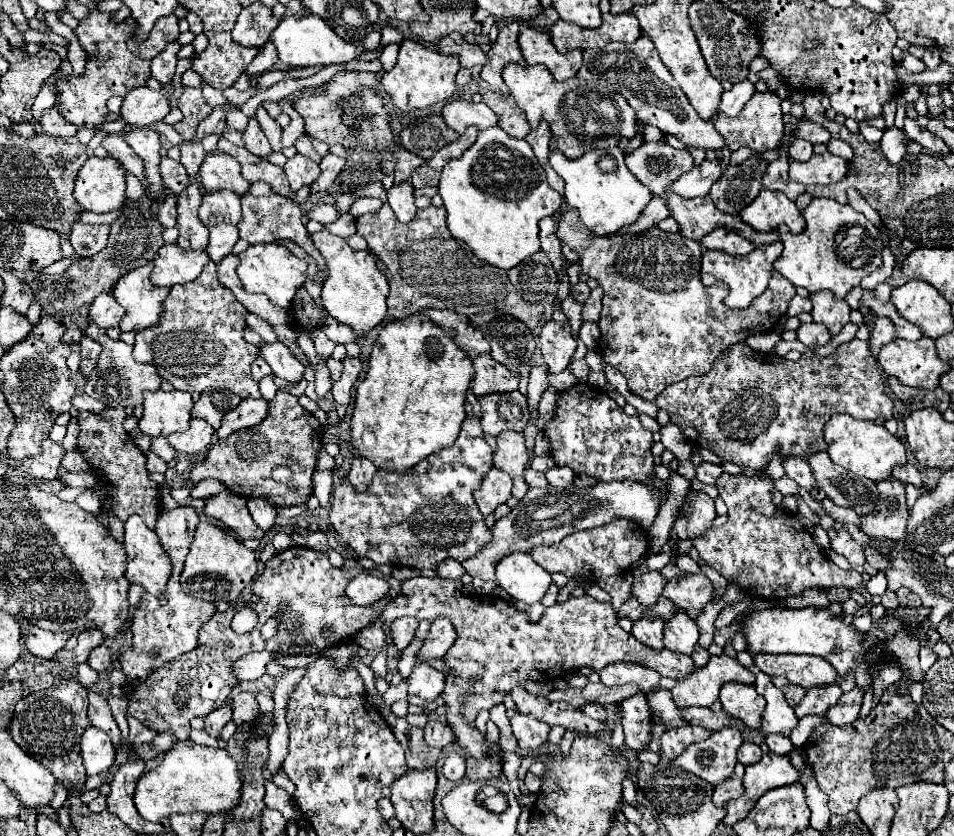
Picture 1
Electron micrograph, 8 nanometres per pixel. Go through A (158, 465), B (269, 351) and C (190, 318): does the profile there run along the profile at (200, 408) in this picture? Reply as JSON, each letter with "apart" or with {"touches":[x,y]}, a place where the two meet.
{"A":"apart","B":"apart","C":{"touches":[228,390]}}

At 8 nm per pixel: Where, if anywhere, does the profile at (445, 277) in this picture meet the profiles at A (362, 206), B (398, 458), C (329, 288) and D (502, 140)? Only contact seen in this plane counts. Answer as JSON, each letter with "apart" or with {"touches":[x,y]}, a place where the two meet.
{"A":{"touches":[370,212]},"B":{"touches":[405,315]},"C":{"touches":[387,296]},"D":{"touches":[468,245]}}

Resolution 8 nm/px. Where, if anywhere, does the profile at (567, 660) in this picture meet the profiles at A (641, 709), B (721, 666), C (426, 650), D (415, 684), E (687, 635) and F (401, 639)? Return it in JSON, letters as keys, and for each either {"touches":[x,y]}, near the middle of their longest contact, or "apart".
{"A":"apart","B":{"touches":[679,678]},"C":{"touches":[454,631]},"D":{"touches":[443,685]},"E":{"touches":[676,651]},"F":{"touches":[403,616]}}

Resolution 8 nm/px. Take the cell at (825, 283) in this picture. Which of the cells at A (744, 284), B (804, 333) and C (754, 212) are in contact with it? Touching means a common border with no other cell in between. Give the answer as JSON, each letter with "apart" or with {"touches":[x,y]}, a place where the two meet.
{"A":{"touches":[780,255]},"B":"apart","C":{"touches":[789,228]}}

